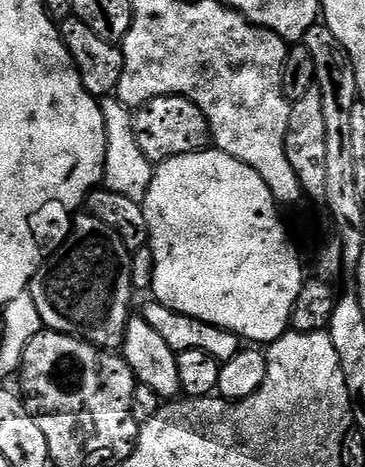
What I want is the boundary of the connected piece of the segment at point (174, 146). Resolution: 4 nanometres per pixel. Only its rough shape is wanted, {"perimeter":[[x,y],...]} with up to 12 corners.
{"perimeter":[[176,94],[134,114],[134,136],[154,164],[207,150],[202,108]]}

